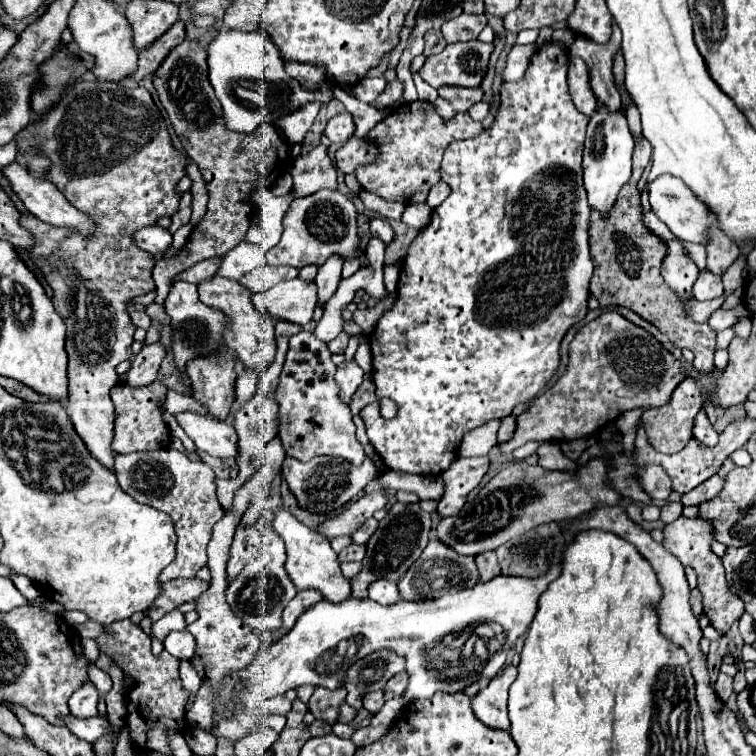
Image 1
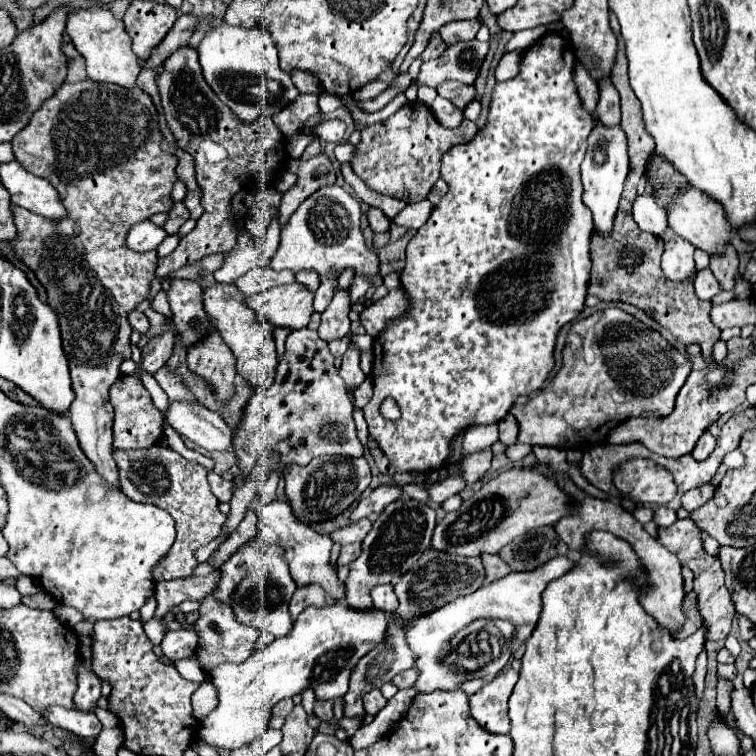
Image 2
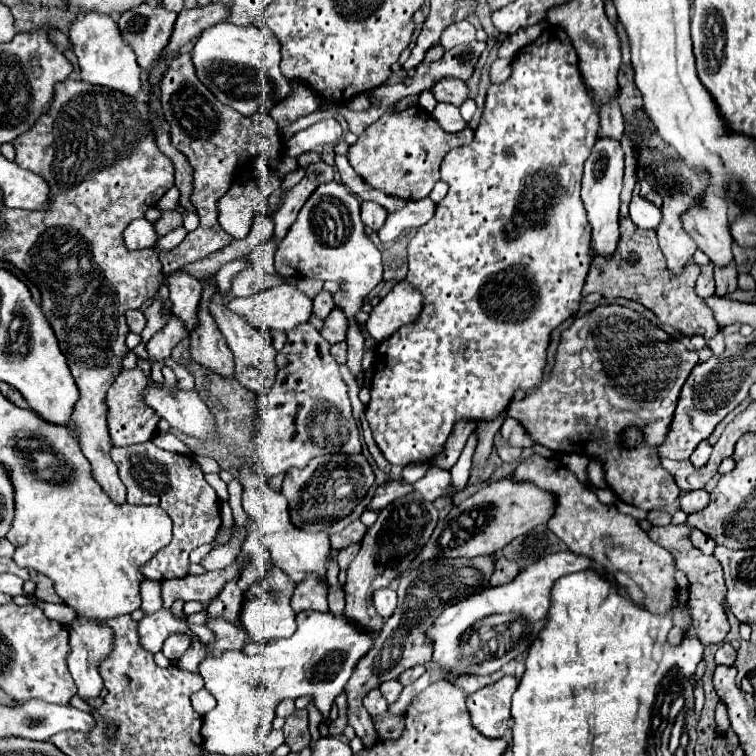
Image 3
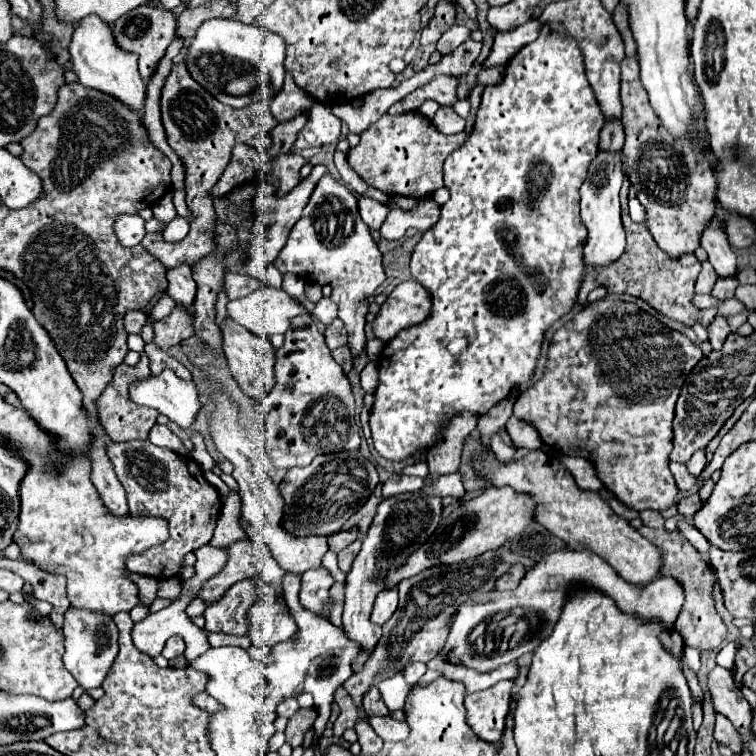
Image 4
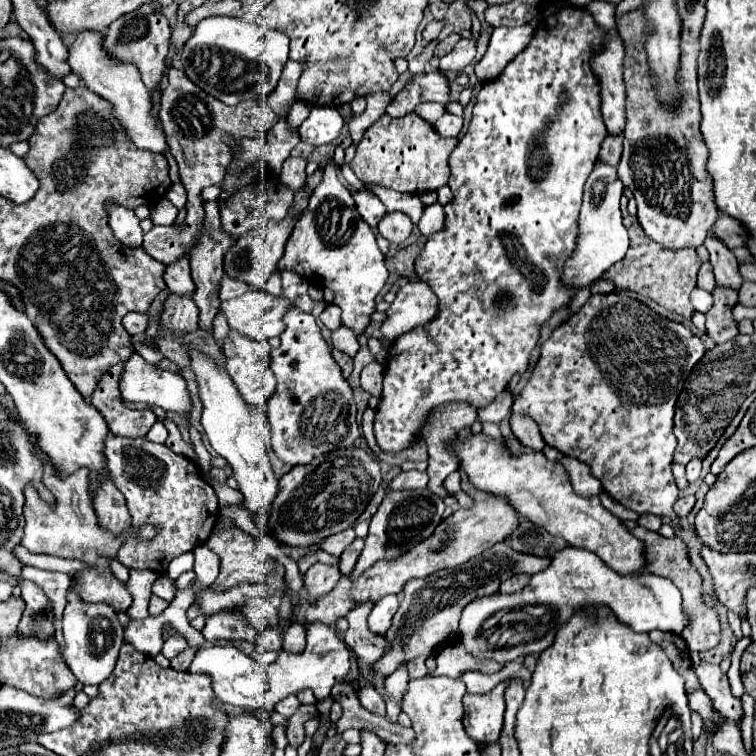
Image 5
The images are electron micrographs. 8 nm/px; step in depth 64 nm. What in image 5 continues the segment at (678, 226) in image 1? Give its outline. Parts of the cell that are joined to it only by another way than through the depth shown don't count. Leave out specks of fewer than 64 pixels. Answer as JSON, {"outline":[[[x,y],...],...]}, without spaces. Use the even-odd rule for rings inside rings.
{"outline":[[[712,236],[706,238],[704,246],[710,252],[710,264],[716,276],[716,286],[738,290],[742,286],[742,276],[738,272],[736,256],[720,240],[714,240]]]}

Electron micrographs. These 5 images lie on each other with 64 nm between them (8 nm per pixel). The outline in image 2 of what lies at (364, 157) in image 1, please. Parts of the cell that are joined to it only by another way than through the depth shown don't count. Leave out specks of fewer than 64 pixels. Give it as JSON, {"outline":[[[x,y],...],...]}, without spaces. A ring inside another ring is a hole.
{"outline":[[[340,142],[340,144],[336,144],[334,154],[336,154],[338,162],[350,162],[350,158],[354,156],[354,146],[348,142]]]}

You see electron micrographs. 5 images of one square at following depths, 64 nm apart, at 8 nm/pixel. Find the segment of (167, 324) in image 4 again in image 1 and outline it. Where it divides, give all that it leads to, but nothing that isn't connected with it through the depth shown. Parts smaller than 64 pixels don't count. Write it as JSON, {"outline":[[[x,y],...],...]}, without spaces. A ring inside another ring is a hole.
{"outline":[[[156,342],[150,346],[144,346],[138,356],[132,360],[132,368],[128,374],[122,376],[122,382],[130,386],[146,386],[158,380],[158,368],[166,356],[166,348]]]}

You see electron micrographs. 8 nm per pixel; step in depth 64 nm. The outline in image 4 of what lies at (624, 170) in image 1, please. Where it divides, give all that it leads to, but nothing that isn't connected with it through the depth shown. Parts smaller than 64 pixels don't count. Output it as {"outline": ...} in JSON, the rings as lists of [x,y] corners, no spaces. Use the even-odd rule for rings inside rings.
{"outline":[[[598,152],[594,162],[590,164],[588,176],[580,188],[580,216],[588,230],[582,258],[584,266],[606,266],[618,260],[626,248],[626,232],[620,220],[620,188],[622,188],[624,172],[622,172],[622,160],[620,156],[610,156],[610,152]]]}

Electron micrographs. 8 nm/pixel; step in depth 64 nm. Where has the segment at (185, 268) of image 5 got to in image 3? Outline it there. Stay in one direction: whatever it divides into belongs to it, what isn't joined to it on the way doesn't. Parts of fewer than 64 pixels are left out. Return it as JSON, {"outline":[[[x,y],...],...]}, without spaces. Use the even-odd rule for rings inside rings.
{"outline":[[[178,270],[168,276],[168,288],[170,288],[170,300],[174,302],[172,312],[184,320],[188,330],[192,330],[196,324],[196,310],[202,292],[200,282],[192,278],[188,272]]]}

